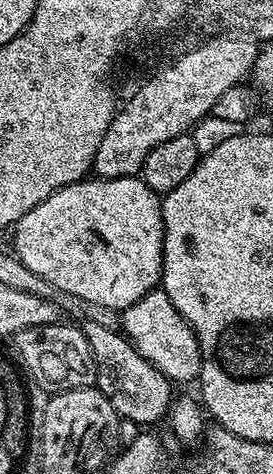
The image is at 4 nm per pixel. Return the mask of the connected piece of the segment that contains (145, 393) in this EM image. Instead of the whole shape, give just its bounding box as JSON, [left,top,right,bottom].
[82,320,174,428]

